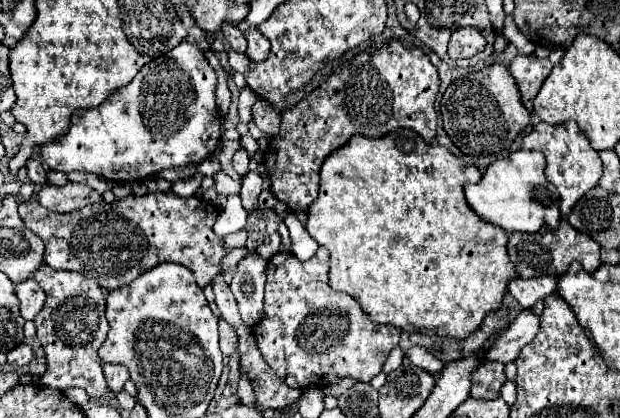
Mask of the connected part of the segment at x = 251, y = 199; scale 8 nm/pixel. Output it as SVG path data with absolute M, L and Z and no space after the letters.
M256 171L246 173L244 179L242 179L242 191L240 191L242 205L244 207L254 207L256 201L258 201L260 191L262 191L262 177L260 177L260 173L256 173Z

